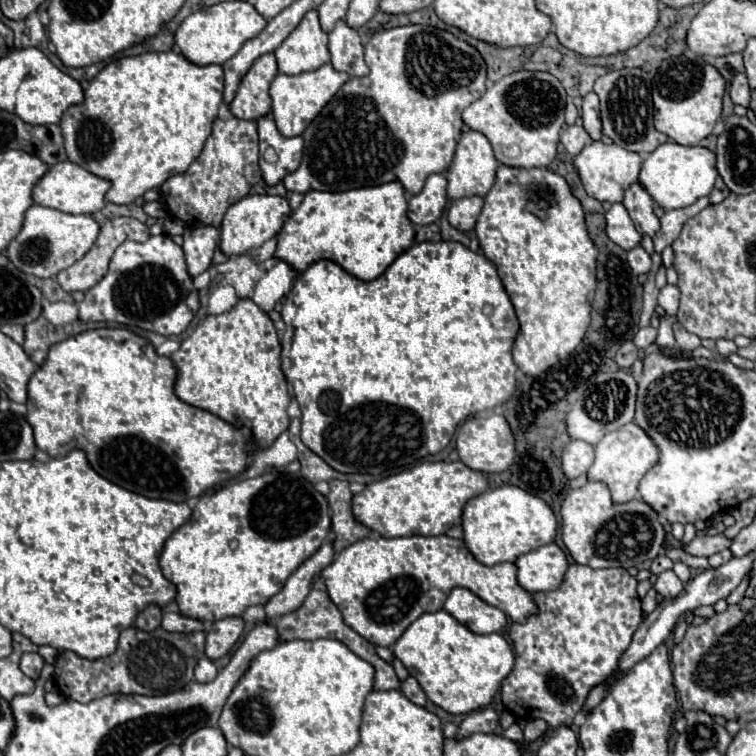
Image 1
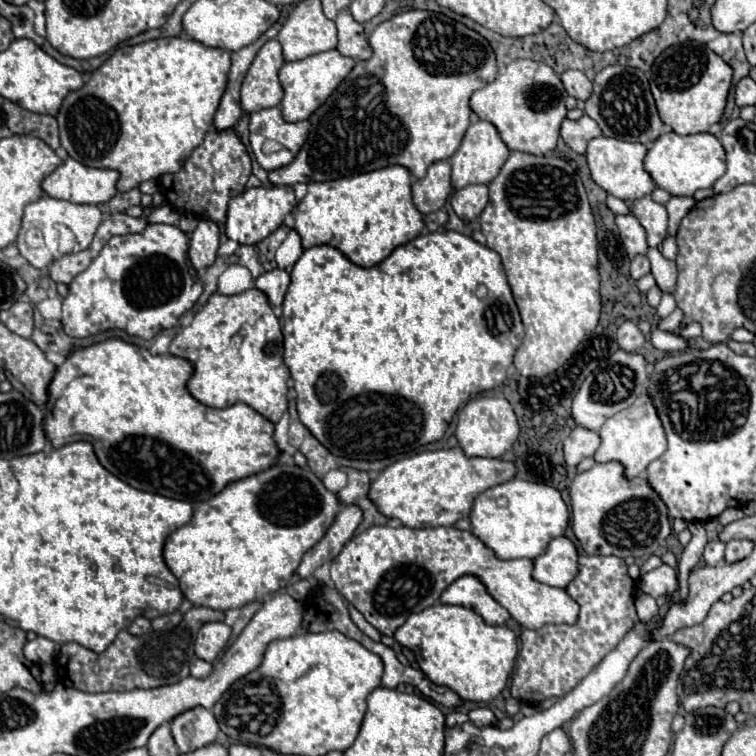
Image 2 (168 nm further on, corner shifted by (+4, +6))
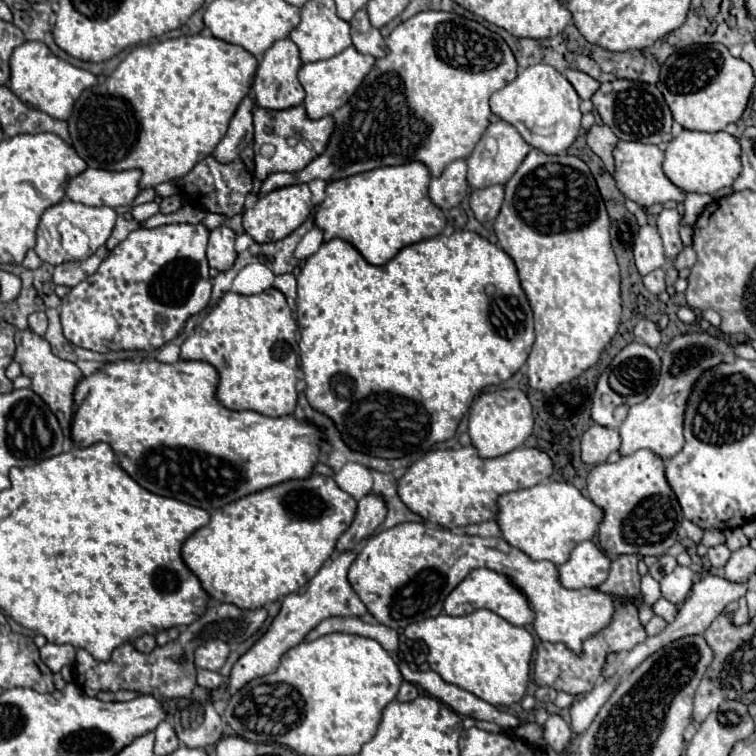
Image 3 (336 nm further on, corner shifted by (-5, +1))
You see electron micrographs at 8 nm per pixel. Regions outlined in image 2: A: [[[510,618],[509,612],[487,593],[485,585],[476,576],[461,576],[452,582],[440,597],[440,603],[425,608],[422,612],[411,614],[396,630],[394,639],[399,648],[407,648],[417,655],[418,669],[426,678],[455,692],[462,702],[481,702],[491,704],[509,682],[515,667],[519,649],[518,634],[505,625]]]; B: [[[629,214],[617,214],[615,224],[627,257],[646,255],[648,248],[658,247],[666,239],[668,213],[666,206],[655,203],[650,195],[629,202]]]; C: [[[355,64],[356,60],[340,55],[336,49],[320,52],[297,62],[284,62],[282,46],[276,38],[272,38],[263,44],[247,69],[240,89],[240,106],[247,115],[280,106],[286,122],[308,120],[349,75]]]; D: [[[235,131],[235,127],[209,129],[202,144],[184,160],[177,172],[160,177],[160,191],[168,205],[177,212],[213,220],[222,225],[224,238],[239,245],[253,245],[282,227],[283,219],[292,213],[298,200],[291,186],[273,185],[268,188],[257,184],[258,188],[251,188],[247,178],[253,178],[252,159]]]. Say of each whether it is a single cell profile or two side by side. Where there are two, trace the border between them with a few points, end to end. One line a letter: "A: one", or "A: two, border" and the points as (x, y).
A: two, border (440, 603), (469, 607), (487, 623), (504, 625)
B: two, border (631, 212), (643, 228), (645, 240), (649, 247)
C: two, border (284, 62), (277, 72), (278, 82), (282, 89), (280, 105)
D: two, border (249, 185), (228, 201), (222, 225)

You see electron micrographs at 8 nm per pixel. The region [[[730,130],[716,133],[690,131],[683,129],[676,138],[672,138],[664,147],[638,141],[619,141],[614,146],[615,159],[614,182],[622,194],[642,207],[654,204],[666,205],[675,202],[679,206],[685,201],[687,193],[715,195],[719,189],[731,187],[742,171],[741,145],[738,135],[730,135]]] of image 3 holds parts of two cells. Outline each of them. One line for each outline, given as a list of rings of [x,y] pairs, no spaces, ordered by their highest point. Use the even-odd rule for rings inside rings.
[[[683,129],[676,138],[672,138],[668,144],[664,145],[665,156],[663,171],[666,177],[684,193],[700,193],[715,195],[719,189],[731,187],[742,171],[741,145],[738,135],[730,135],[730,130],[718,131],[716,133],[690,131]]]
[[[619,141],[613,150],[615,159],[613,179],[620,192],[642,207],[650,207],[654,204],[666,205],[668,202],[675,202],[681,206],[687,194],[680,187],[676,187],[664,174],[664,156],[665,150],[662,146],[638,141]]]

